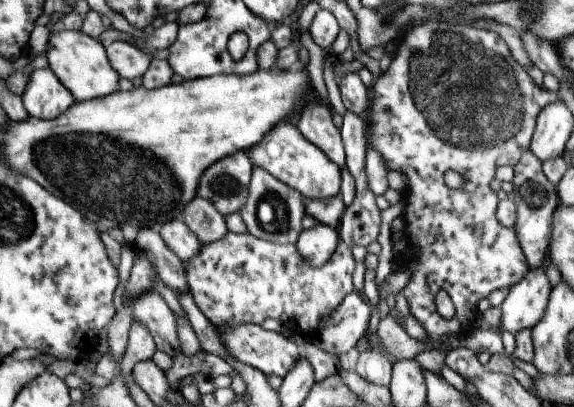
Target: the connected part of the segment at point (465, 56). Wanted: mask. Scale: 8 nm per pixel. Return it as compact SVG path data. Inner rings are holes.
M427 20L427 22L410 26L398 37L392 46L394 49L390 53L391 63L383 74L379 74L379 78L374 78L375 82L371 86L365 122L369 124L368 130L371 130L371 138L369 138L371 148L375 152L379 152L383 164L389 168L389 171L400 172L405 174L405 178L407 178L407 186L402 196L404 204L403 208L401 208L401 216L403 218L403 234L407 238L408 249L406 253L401 254L395 261L395 267L407 270L409 272L409 280L407 280L407 285L400 292L407 301L409 313L419 322L419 325L427 332L427 335L440 339L444 335L452 336L459 334L459 332L471 330L475 317L478 314L476 308L478 301L487 297L493 290L511 288L515 282L519 282L527 274L528 267L517 238L515 238L513 228L503 227L495 220L498 200L496 193L489 188L489 182L494 179L493 176L495 176L496 168L500 166L513 167L519 161L523 152L528 151L541 104L550 102L551 99L555 100L558 97L557 95L547 95L540 86L536 86L527 75L526 70L515 62L511 52L503 43L503 40L499 38L499 34L489 30L479 30L479 28L473 28L473 26L461 26L459 22L457 24L449 24L449 22L439 22L439 20ZM445 170L457 172L463 178L463 184L455 190L447 188L443 184ZM441 288L448 293L453 304L454 313L449 319L441 318L437 314L434 304L435 294Z

